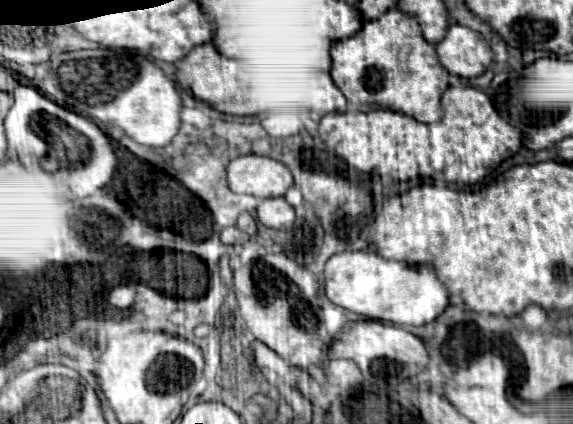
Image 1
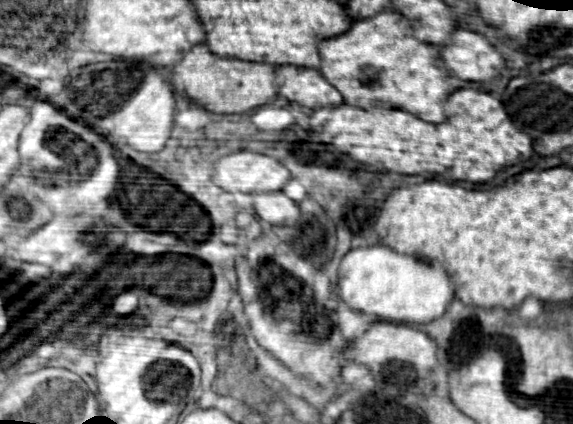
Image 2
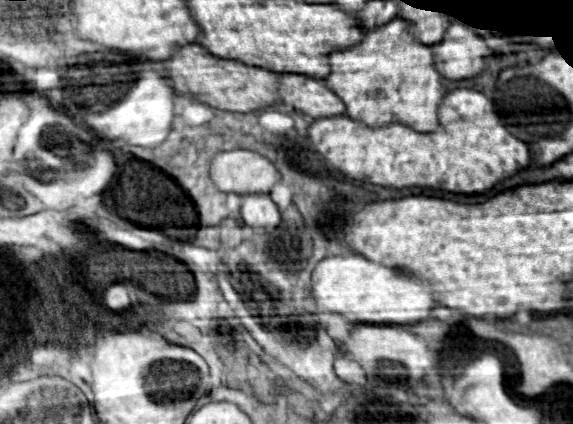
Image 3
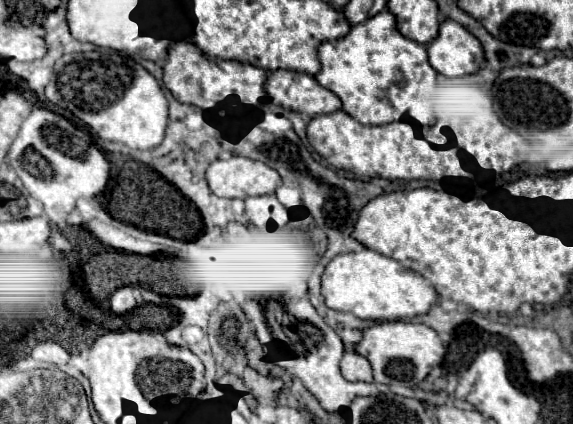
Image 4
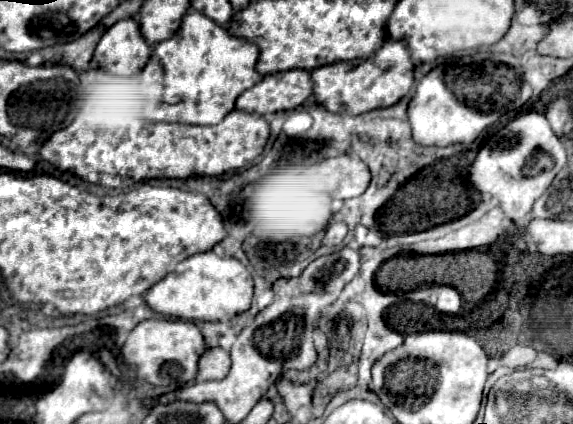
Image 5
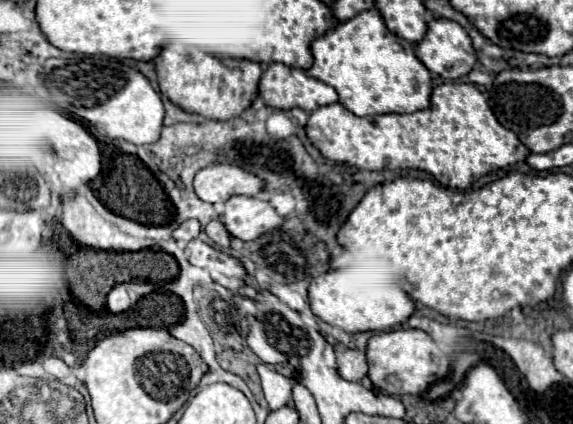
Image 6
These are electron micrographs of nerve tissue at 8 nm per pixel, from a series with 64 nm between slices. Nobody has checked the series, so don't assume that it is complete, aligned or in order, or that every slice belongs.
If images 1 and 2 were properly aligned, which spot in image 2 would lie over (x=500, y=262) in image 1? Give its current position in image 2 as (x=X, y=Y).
(x=503, y=256)

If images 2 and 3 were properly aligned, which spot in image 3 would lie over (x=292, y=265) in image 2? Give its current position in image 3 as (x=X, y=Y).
(x=268, y=271)

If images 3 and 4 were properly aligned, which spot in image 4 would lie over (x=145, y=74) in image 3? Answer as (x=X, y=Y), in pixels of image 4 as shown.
(x=143, y=74)

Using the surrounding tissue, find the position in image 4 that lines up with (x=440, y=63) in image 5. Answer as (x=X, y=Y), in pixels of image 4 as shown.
(x=132, y=63)

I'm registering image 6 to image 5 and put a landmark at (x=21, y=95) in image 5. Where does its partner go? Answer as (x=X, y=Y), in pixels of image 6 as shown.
(x=552, y=98)

